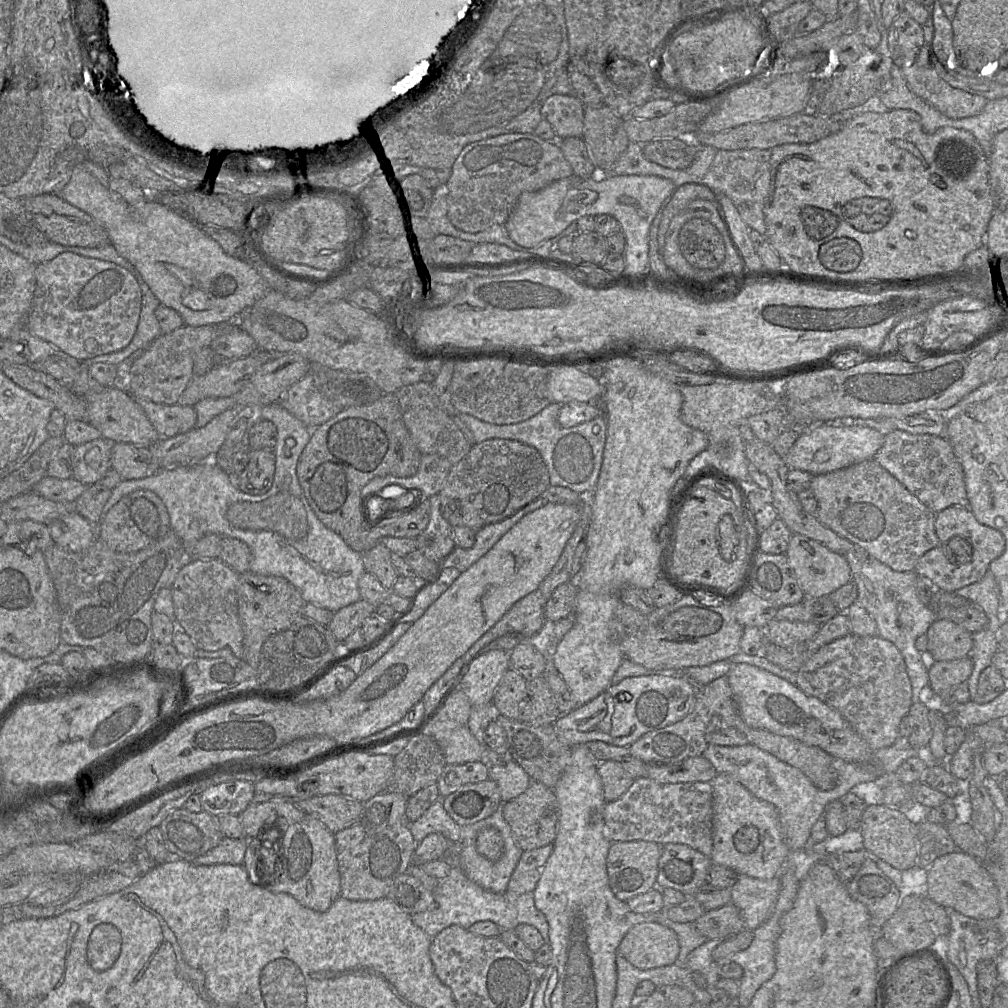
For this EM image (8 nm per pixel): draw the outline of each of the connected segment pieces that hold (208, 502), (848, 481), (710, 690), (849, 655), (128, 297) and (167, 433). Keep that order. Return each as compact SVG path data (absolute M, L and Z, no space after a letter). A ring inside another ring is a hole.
M278 402L245 407L251 407L254 422L265 419L277 427L275 474L269 491L261 495L241 491L235 485L234 477L212 460L182 464L159 469L145 478L122 479L112 489L101 518L122 497L136 490L150 490L164 502L171 519L171 529L183 540L187 561L192 560L193 545L205 535L237 538L251 549L250 571L286 579L299 590L306 603L314 603L335 613L361 600L358 581L366 571L362 553L350 548L339 534L319 520L297 476L299 457L311 439L311 428L317 427L308 427ZM290 437L296 444L290 457L286 457L284 450Z
M874 459L826 474L815 475L810 484L818 502L817 518L827 528L862 548L897 572L914 571L917 561L940 541L935 532L935 515Z
M727 676L704 686L696 686L694 707L680 721L644 734L629 746L630 755L646 764L674 764L688 757L700 756L709 743L706 735L724 728L733 728L738 715Z
M849 633L821 647L795 673L796 687L839 712L873 752L899 741L900 722L913 704L912 687L904 659L892 642L879 635L860 637Z
M67 251L59 254L50 261L37 264L35 270L35 280L35 291L33 294L31 307L25 319L25 324L26 327L38 338L50 343L58 349L61 349L79 361L95 358L96 356L108 354L114 351L119 351L125 348L133 339L142 309L142 292L136 278L127 269L111 262L88 258Z
M134 398L145 412L160 437L171 437L196 427L196 412L193 406L166 405L144 398Z

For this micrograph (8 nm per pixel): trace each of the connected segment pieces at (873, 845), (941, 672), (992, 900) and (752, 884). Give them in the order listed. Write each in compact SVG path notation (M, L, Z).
M885 804L867 805L863 811L859 829L867 854L875 855L900 871L917 865L919 857L918 824L914 823L901 808Z
M969 656L952 661L930 661L928 665L929 691L926 698L951 700L953 691L962 682L968 680L972 670L973 663Z
M962 851L938 857L928 869L926 896L947 910L955 910L965 916L986 920L1000 914L998 890L984 865Z
M739 875L731 889L731 903L740 911L746 929L755 930L772 914L780 890L780 878L757 879Z

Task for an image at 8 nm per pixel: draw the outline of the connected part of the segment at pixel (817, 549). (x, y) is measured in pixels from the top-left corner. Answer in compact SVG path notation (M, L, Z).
M793 533L785 554L805 596L828 596L851 581L851 569L844 556L804 535Z

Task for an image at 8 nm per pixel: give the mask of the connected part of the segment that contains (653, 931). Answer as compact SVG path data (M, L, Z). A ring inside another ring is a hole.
M654 922L633 926L619 945L619 953L642 970L676 963L679 951L677 934Z

